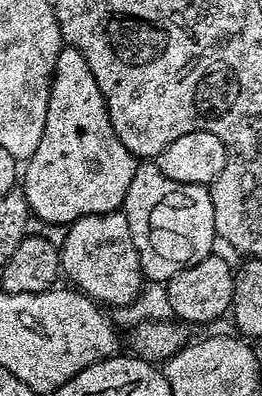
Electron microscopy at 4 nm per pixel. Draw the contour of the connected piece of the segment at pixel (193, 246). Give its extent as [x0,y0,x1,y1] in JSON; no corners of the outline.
[123,161,217,284]

